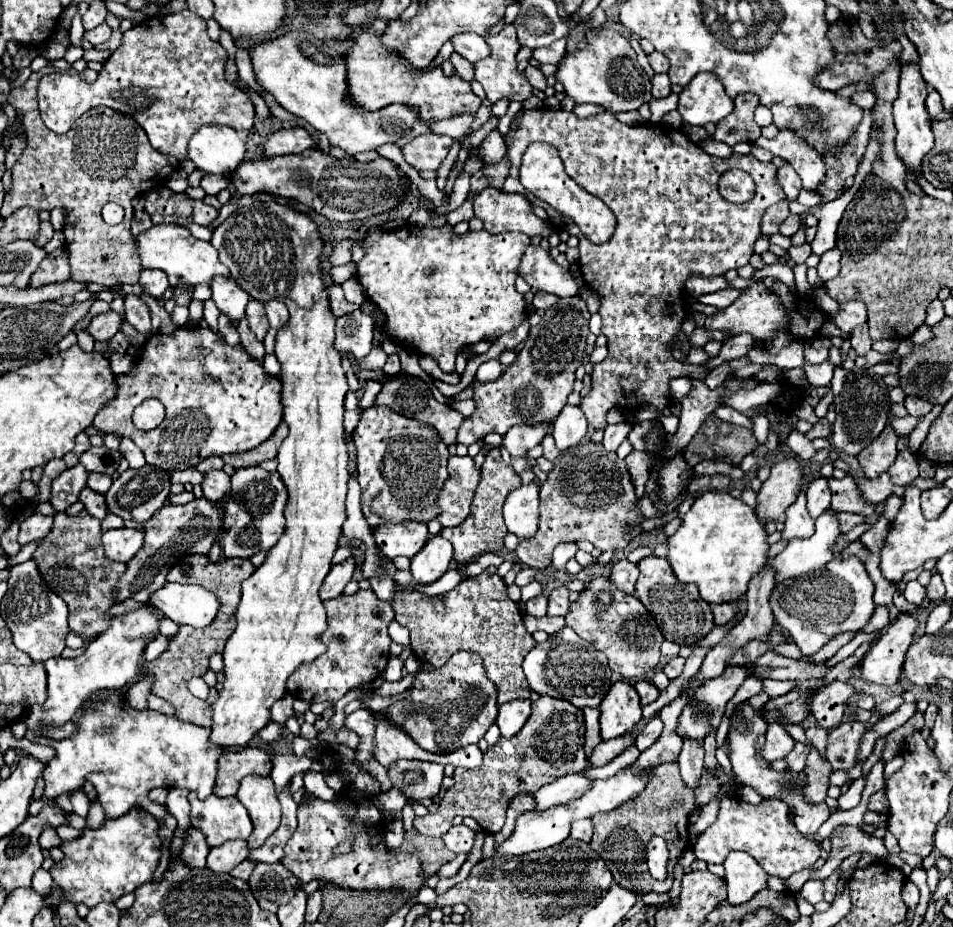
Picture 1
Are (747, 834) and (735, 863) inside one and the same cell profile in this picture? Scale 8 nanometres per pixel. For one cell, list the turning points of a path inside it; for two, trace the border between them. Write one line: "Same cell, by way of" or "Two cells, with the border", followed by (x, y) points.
Two cells, with the border (723, 864), (730, 852), (743, 852), (753, 857), (768, 876)

